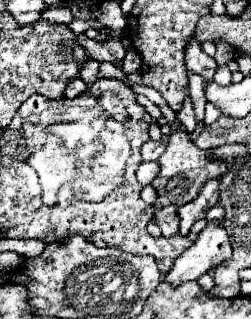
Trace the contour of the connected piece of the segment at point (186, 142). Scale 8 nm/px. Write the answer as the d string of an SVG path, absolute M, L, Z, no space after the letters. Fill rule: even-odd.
M174 131L168 139L168 147L164 151L164 155L160 157L160 175L152 181L154 189L158 191L158 199L154 203L156 209L160 207L168 207L168 205L176 205L182 207L188 201L194 201L194 197L198 197L198 193L202 191L204 181L208 179L216 179L222 177L228 171L228 165L222 161L212 161L208 155L208 151L202 151L194 145L194 141L190 139L190 135L186 131Z

